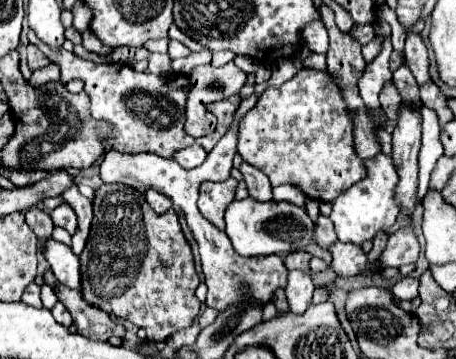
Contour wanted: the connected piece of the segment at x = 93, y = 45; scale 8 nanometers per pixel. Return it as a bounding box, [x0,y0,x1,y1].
[85,31,111,55]

